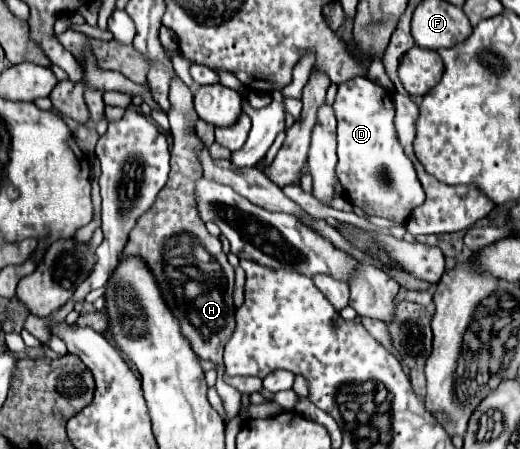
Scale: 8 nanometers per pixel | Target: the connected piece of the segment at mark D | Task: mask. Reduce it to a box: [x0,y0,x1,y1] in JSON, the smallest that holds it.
[334,78,426,224]

